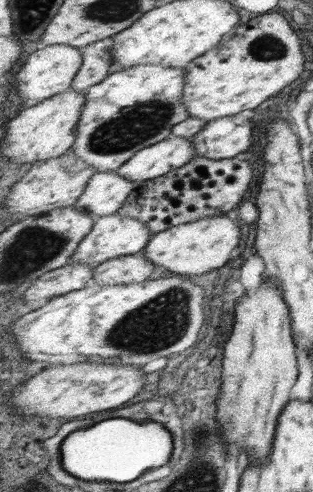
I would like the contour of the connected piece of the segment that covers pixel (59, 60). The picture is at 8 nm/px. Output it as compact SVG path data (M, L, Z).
M68 44L40 46L28 56L16 75L16 92L22 98L26 107L50 99L71 88L84 62L82 52L78 47Z

